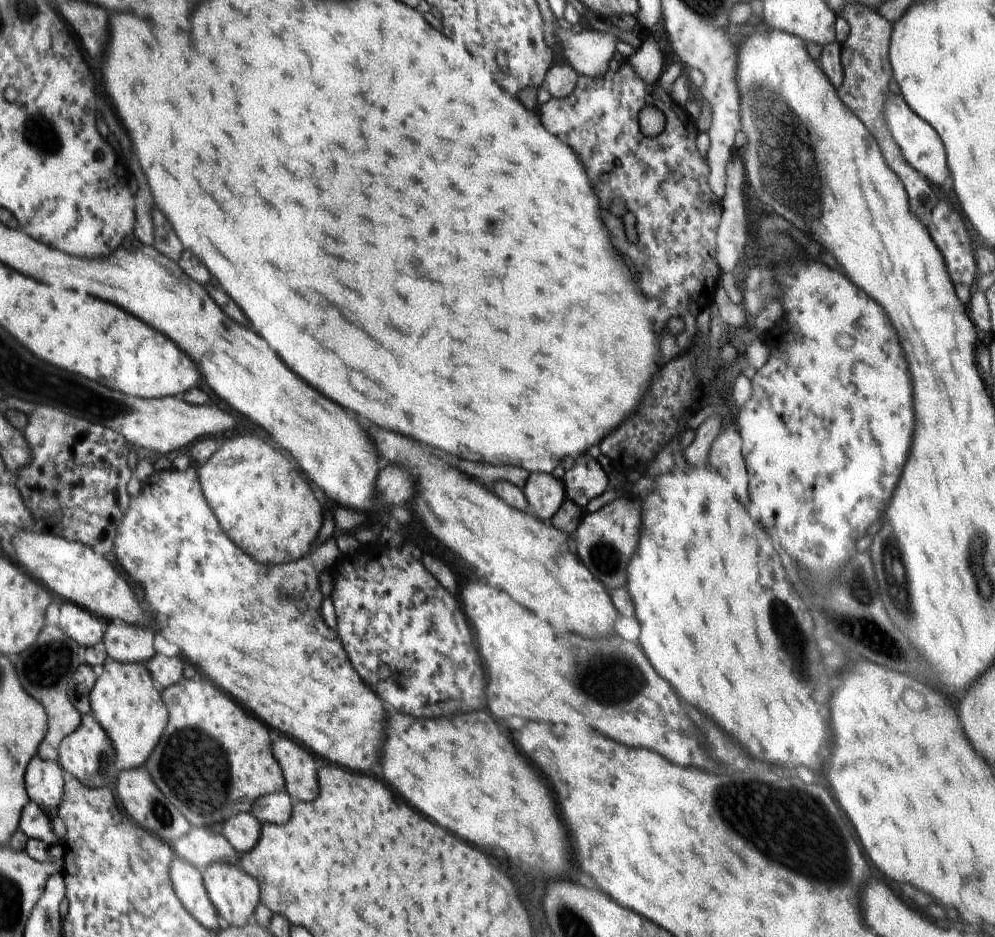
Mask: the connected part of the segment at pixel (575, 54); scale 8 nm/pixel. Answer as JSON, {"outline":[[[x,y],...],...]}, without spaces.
{"outline":[[[556,21],[556,38],[560,42],[568,66],[576,74],[602,78],[608,72],[608,62],[613,57],[616,44],[621,39],[612,31],[600,31],[594,28],[581,32],[564,29]]]}

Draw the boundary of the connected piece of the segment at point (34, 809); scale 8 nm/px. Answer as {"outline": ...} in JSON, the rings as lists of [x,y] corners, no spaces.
{"outline":[[[32,801],[25,807],[24,816],[20,820],[20,830],[28,839],[42,840],[49,846],[55,845],[60,840],[52,831],[52,820],[47,817],[43,808]]]}

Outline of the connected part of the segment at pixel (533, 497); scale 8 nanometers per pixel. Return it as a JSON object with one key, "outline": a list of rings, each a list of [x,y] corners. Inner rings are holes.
{"outline":[[[529,473],[522,492],[528,502],[527,510],[547,523],[567,499],[563,481],[552,473]]]}

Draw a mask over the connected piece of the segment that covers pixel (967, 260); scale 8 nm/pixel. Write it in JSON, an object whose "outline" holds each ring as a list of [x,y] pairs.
{"outline":[[[944,198],[936,204],[931,214],[928,232],[944,258],[950,280],[964,286],[974,284],[976,258],[964,220]]]}

